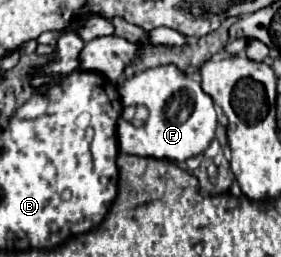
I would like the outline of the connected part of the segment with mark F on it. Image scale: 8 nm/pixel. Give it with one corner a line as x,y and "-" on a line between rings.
156,66
134,74
118,84
124,106
146,106
148,120
136,128
128,122
118,122
118,146
124,154
142,158
166,158
176,164
192,156
204,154
216,132
216,110
212,98
200,88
200,82
182,74
178,66

